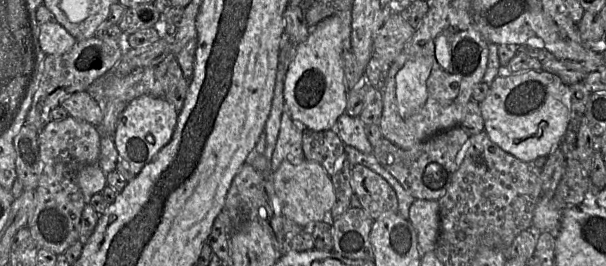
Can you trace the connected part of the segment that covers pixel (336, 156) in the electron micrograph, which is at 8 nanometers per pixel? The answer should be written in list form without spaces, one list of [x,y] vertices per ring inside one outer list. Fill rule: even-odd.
[[[331,129],[314,131],[302,130],[302,149],[305,160],[319,163],[333,176],[346,158],[345,144]]]

